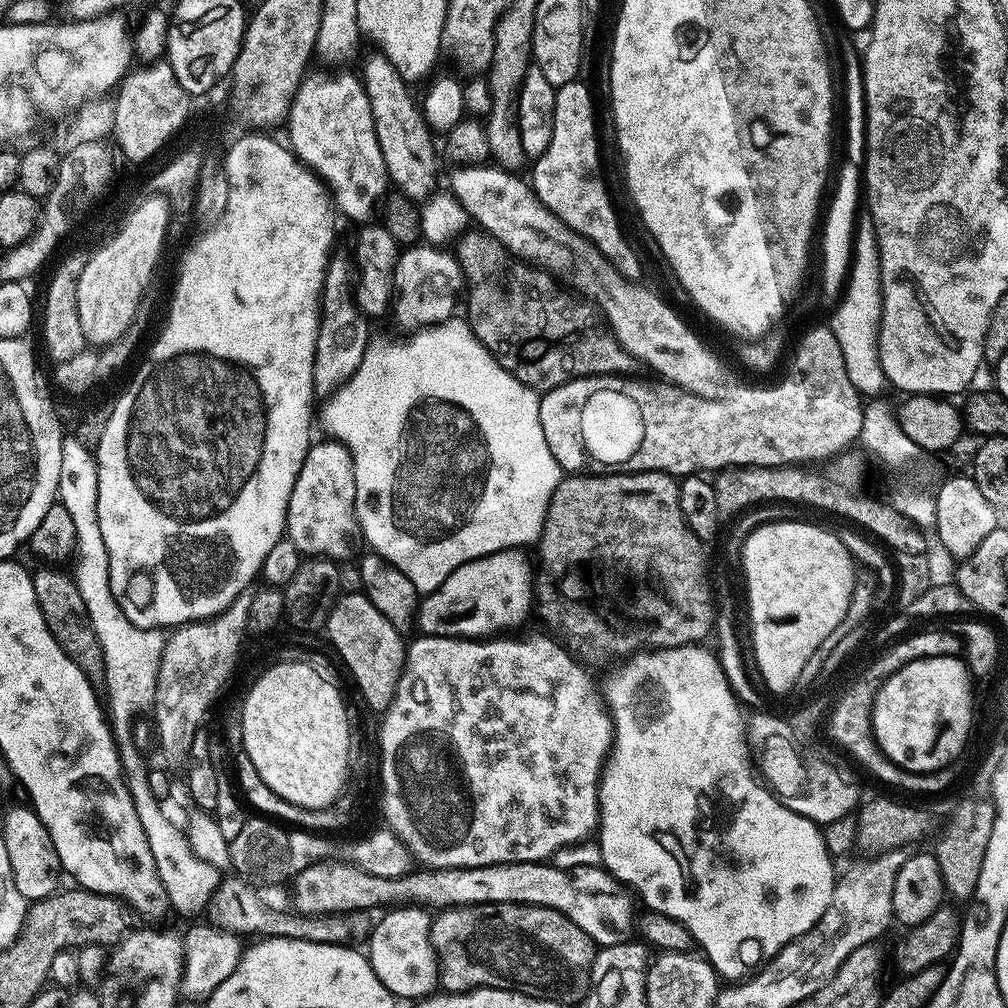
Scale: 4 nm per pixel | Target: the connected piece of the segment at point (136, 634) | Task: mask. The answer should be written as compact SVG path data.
M77 438L64 440L62 446L62 474L60 475L59 503L66 506L70 519L74 521L76 543L76 572L74 579L82 602L86 602L86 614L94 626L98 646L102 646L104 659L103 695L106 697L106 715L112 725L112 737L116 739L116 749L120 755L120 765L124 771L124 781L130 790L134 806L155 798L150 790L148 773L150 765L144 761L140 748L136 745L136 732L132 723L139 712L144 712L156 703L158 686L158 666L162 662L162 650L166 639L165 629L139 628L126 618L110 590L110 558L106 542L102 542L102 529L98 527L98 470L93 449Z

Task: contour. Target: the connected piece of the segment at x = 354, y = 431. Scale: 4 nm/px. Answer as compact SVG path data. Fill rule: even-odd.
M449 318L430 328L419 329L413 340L405 344L388 346L386 344L369 343L368 352L362 358L358 370L339 391L329 397L329 404L324 410L324 428L329 437L345 444L350 450L354 462L354 490L356 491L356 522L359 535L369 544L371 551L384 560L388 560L410 582L414 582L417 593L432 592L458 566L474 562L483 556L493 556L496 552L520 550L529 544L535 545L540 538L540 531L546 518L546 510L554 490L560 485L562 469L560 463L550 454L550 446L546 446L546 434L542 434L540 421L540 396L533 389L527 388L518 378L506 371L478 342L467 319Z

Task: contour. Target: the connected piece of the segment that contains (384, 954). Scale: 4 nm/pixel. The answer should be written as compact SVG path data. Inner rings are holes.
M398 906L395 908L398 909L392 914L386 915L373 926L372 937L368 940L368 948L366 947L366 955L374 974L378 974L378 982L382 982L382 986L386 986L386 990L390 990L393 996L401 1001L419 1002L425 996L433 995L440 982L440 964L436 961L436 951L432 945L433 917L420 906Z

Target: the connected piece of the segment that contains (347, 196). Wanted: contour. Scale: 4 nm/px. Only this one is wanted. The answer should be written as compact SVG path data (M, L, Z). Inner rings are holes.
M309 71L298 86L288 110L288 140L291 151L305 168L319 177L325 189L330 193L335 211L348 220L368 222L373 219L372 211L385 199L390 188L386 162L378 146L374 130L374 118L370 110L370 98L366 98L364 85L359 75L348 72L314 72Z

